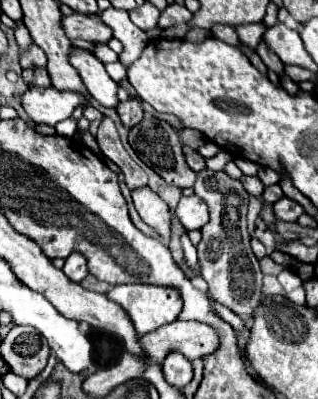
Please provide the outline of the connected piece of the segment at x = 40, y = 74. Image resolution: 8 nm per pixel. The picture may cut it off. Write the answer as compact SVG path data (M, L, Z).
M23 69L23 81L25 81L29 87L41 87L41 89L51 87L47 69Z

